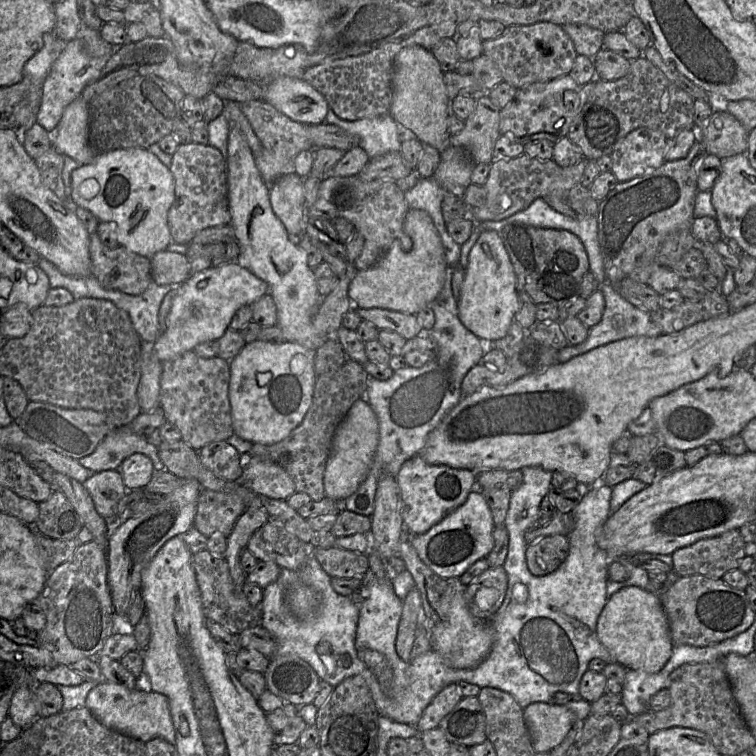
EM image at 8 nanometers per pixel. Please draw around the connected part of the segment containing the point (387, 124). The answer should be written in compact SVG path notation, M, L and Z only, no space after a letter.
M329 107L326 121L355 136L358 146L366 151L370 159L390 152L400 152L402 148L400 126L390 113L374 118L347 121L337 116Z

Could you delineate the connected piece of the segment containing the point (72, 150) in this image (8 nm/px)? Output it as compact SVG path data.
M81 95L64 110L52 144L63 155L82 164L92 163L98 154L88 142L90 103Z

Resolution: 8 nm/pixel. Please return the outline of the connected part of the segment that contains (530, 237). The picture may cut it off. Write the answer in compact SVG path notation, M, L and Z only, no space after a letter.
M520 223L506 225L499 235L516 274L517 292L526 292L536 305L552 304L557 308L580 294L582 279L589 271L589 260L578 236L563 229Z

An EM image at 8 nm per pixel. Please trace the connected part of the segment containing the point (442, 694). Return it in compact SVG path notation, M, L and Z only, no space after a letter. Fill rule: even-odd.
M458 683L450 684L440 691L424 710L415 727L422 735L431 729L439 727L442 719L449 714L464 697Z

